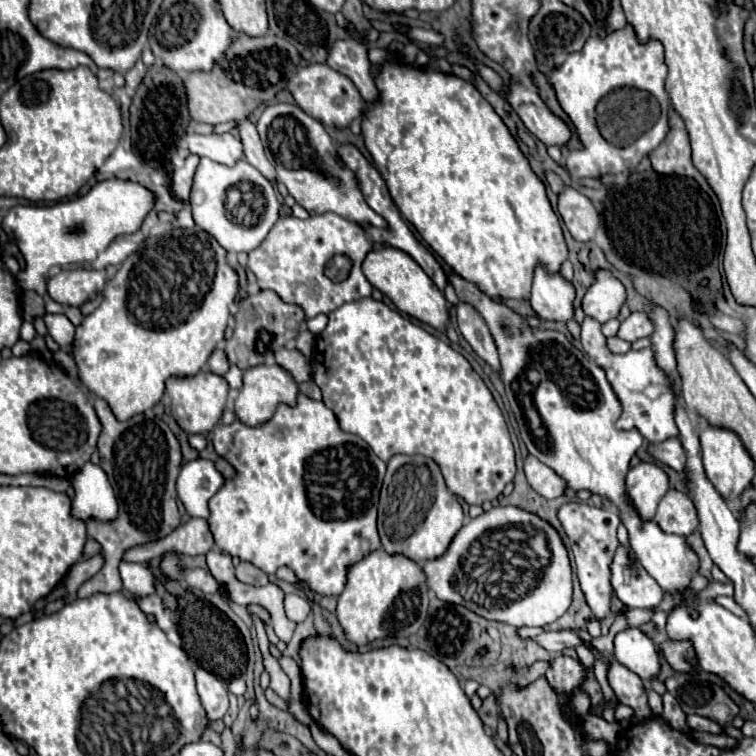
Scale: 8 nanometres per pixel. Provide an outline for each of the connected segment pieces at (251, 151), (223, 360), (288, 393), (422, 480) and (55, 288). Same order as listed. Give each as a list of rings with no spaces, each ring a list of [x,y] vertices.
[[[241,119],[237,123],[237,131],[239,131],[239,137],[241,137],[241,143],[245,147],[245,157],[247,161],[257,167],[269,181],[275,181],[275,169],[273,165],[267,161],[265,153],[263,153],[263,145],[261,145],[261,139],[257,135],[257,129],[255,125],[249,121],[249,119]]]
[[[215,349],[215,351],[211,353],[209,361],[207,361],[207,367],[209,367],[209,371],[215,373],[215,375],[225,375],[227,369],[229,369],[229,363],[227,363],[227,355],[225,355],[225,351]]]
[[[257,365],[257,367],[249,367],[243,373],[243,387],[239,389],[239,395],[235,399],[235,415],[245,423],[245,425],[261,425],[267,423],[273,417],[273,411],[277,409],[279,403],[287,403],[287,405],[295,405],[297,401],[297,383],[293,381],[293,377],[283,371],[279,365],[267,367],[267,365]]]
[[[395,455],[387,463],[387,475],[379,501],[379,535],[389,555],[405,555],[415,563],[441,557],[463,525],[463,509],[447,489],[435,461],[423,455]]]
[[[63,267],[55,277],[49,279],[47,291],[55,301],[79,307],[85,301],[95,299],[95,295],[103,291],[105,279],[107,279],[107,269]]]

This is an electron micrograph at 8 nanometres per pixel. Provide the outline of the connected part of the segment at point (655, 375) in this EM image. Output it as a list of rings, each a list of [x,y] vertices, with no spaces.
[[[585,317],[581,323],[581,343],[583,349],[589,353],[589,357],[605,369],[609,383],[613,385],[621,405],[623,405],[623,415],[617,421],[619,429],[639,429],[639,433],[651,441],[665,441],[669,437],[677,435],[677,425],[673,419],[673,403],[675,403],[675,393],[665,377],[665,373],[655,365],[655,357],[651,349],[641,349],[641,351],[629,351],[625,355],[613,355],[607,345],[605,345],[605,335],[601,333],[601,323],[595,319]]]

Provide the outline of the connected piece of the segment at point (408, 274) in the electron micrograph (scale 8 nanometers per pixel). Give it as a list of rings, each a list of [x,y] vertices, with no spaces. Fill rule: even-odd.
[[[383,245],[383,247],[373,247],[363,261],[363,273],[369,279],[373,287],[377,287],[383,295],[387,295],[403,313],[429,323],[431,327],[443,331],[445,325],[449,323],[449,311],[445,305],[443,293],[435,287],[435,283],[425,275],[425,271],[415,263],[413,257],[405,255],[405,251],[397,251],[395,247]]]

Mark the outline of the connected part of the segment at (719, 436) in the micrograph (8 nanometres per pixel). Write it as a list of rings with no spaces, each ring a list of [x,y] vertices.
[[[707,427],[701,431],[701,449],[703,449],[703,467],[707,473],[707,479],[715,485],[719,495],[725,501],[735,501],[741,497],[741,493],[751,485],[751,479],[755,475],[755,463],[751,455],[745,451],[741,439],[727,429],[719,427]]]

